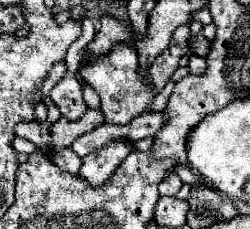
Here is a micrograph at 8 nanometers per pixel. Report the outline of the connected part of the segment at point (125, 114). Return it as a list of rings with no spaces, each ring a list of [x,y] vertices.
[[[182,25],[174,31],[174,37],[168,45],[166,51],[162,51],[154,63],[150,65],[146,75],[140,75],[140,63],[138,63],[138,53],[136,49],[128,47],[128,45],[116,45],[116,49],[112,49],[106,57],[98,59],[98,61],[88,61],[86,65],[80,67],[80,75],[96,89],[96,93],[100,95],[102,107],[100,111],[104,113],[106,123],[112,125],[126,125],[130,123],[134,117],[142,115],[148,111],[148,107],[152,105],[152,99],[164,89],[166,81],[172,77],[172,73],[178,69],[178,61],[186,55],[188,51],[188,39],[190,39],[190,25]]]

